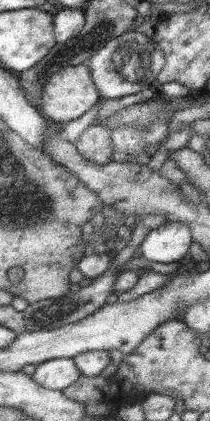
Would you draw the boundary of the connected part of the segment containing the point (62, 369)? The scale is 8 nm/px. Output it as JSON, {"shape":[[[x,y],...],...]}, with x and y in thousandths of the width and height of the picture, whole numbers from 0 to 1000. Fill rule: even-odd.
{"shape":[[[267,850],[171,869],[148,895],[190,914],[238,926],[305,926],[381,895],[348,850]]]}

